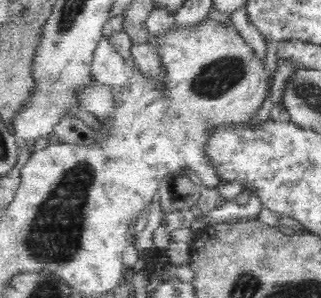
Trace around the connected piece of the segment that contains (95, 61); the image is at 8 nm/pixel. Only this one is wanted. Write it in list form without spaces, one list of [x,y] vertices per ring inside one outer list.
[[[103,36],[96,47],[91,62],[93,81],[108,85],[118,92],[129,73],[123,58],[110,44],[110,37]]]

